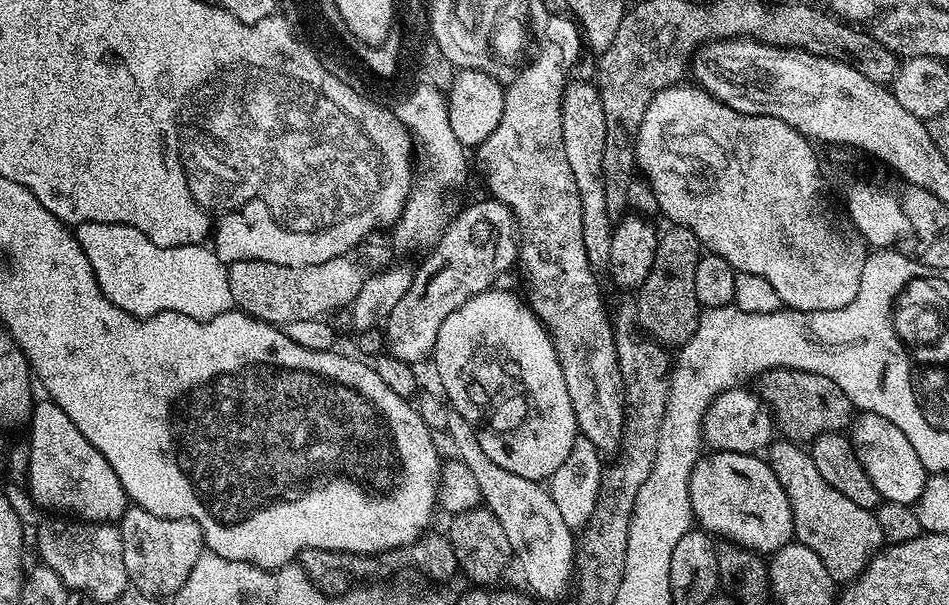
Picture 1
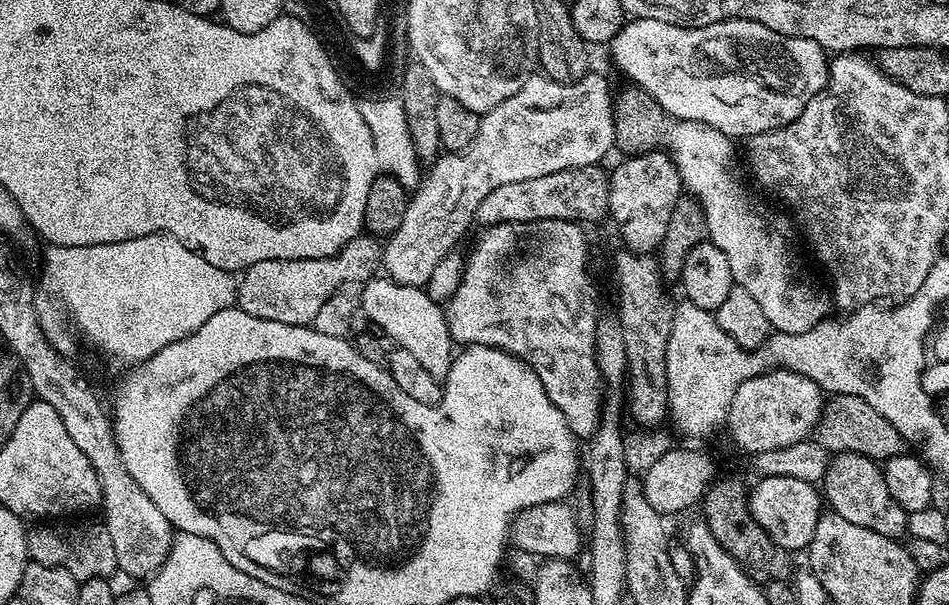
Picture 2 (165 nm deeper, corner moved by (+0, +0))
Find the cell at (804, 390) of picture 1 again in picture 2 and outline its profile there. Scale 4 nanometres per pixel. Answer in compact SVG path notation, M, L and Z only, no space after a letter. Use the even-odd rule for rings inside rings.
M833 395L825 403L820 420L815 426L814 440L829 454L838 452L862 454L877 462L883 462L895 456L903 456L906 452L902 434L898 434L898 430L894 430L894 425L886 422L886 418L882 418L882 414L878 414L878 410L874 410L874 406L870 406L870 402L853 396Z

